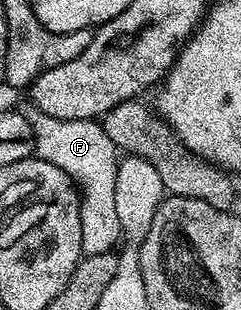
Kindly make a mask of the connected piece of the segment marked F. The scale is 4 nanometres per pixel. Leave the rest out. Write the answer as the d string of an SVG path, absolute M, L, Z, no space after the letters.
M35 112L30 117L34 129L34 153L48 163L60 167L80 190L80 239L85 255L111 252L122 240L120 219L116 216L116 171L120 151L104 135L97 120L56 119Z

